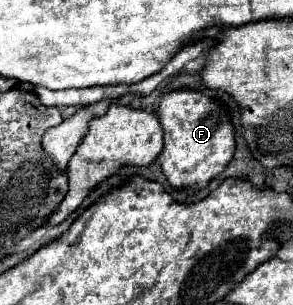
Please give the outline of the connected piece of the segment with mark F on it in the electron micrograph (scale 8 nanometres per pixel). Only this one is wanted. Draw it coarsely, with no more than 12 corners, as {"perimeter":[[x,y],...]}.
{"perimeter":[[200,91],[160,99],[162,173],[198,191],[234,155],[226,107]]}

